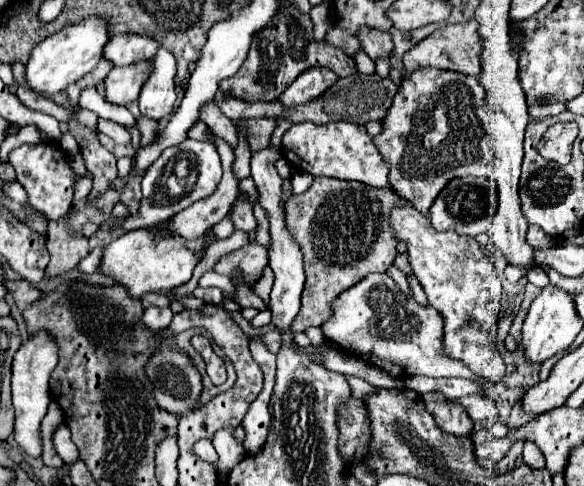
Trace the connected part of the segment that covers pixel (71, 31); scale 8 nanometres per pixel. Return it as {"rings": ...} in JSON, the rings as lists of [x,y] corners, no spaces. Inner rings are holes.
{"rings":[[[87,18],[81,24],[67,26],[61,32],[45,38],[41,44],[33,48],[33,54],[25,66],[25,84],[35,96],[53,96],[63,92],[69,84],[77,82],[81,76],[91,72],[99,58],[103,56],[103,48],[107,44],[107,22],[103,18]]]}

